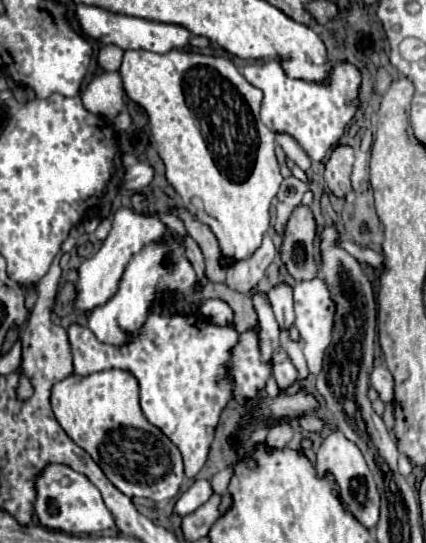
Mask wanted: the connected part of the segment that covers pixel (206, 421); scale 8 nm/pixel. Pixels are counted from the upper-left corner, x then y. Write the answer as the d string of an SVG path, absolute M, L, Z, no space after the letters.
M150 314L142 330L136 338L132 338L126 346L116 348L110 344L102 344L96 336L80 324L72 324L68 328L68 340L74 354L74 374L88 376L92 372L104 372L110 368L128 370L140 384L140 406L150 424L160 428L182 452L186 478L194 478L208 458L208 448L214 440L214 430L220 420L222 410L234 396L234 382L228 378L228 368L232 360L232 348L238 344L238 332L234 326L214 326L204 322L202 314Z

